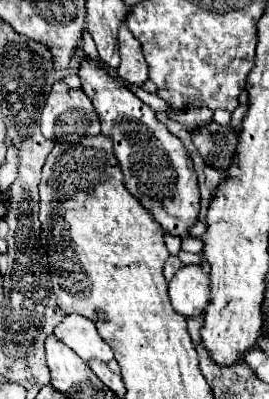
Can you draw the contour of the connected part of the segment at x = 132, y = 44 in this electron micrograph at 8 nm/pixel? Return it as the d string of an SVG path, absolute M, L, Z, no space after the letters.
M125 23L119 29L119 53L121 65L117 67L117 75L133 87L143 87L147 81L147 63L137 39L131 35Z

